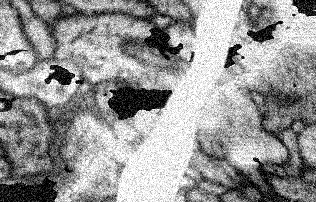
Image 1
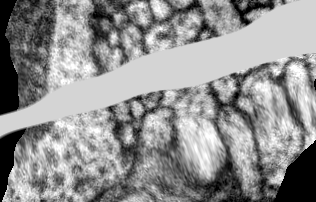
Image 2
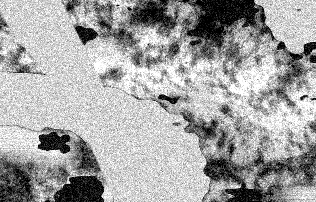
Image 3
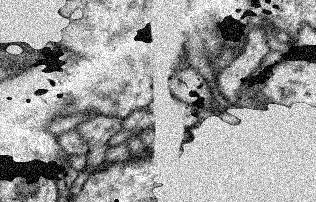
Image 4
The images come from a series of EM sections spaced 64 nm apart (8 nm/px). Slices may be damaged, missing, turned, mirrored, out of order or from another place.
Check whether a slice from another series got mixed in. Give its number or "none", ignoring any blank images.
3

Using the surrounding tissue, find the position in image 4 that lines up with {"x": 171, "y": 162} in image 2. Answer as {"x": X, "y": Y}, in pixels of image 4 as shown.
{"x": 211, "y": 77}

